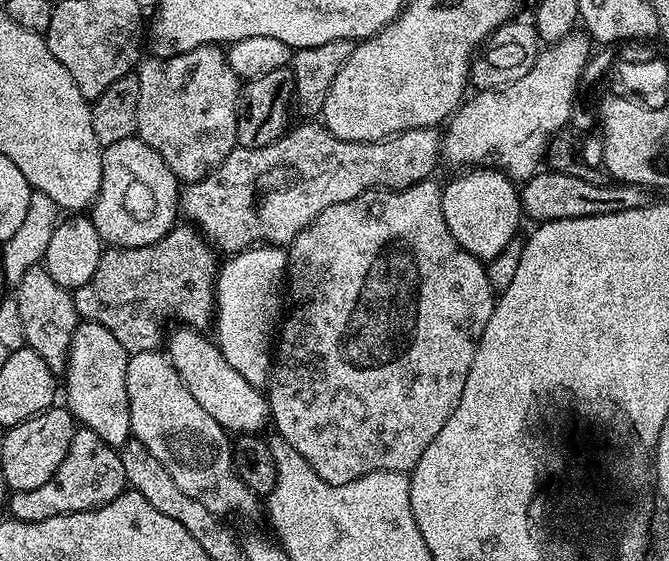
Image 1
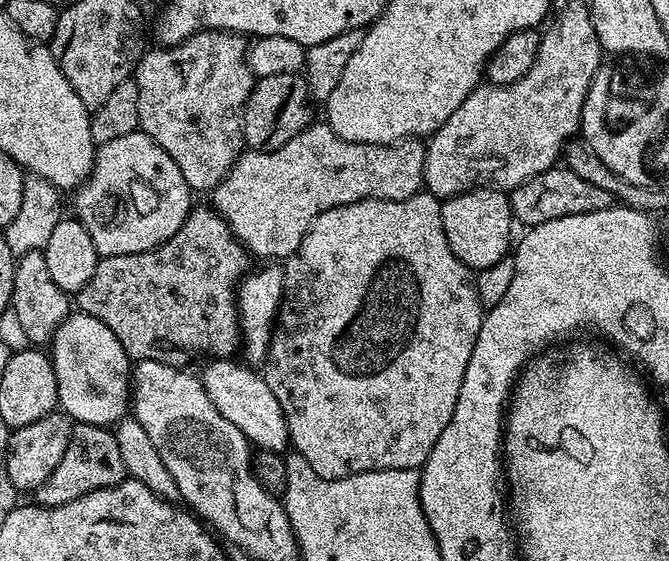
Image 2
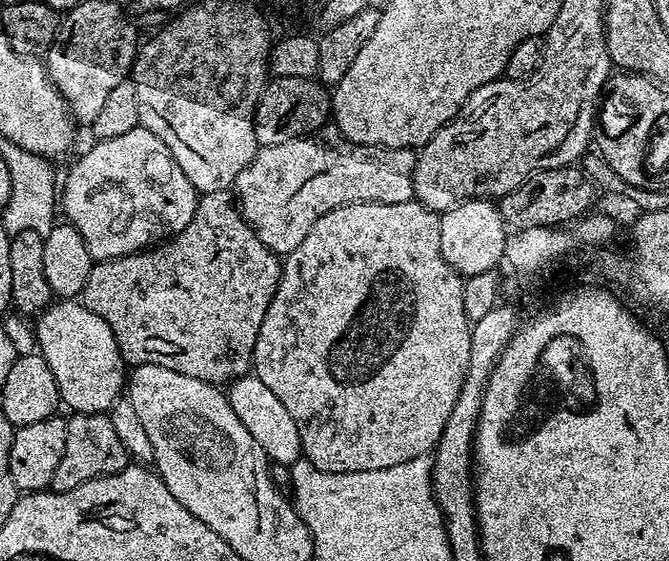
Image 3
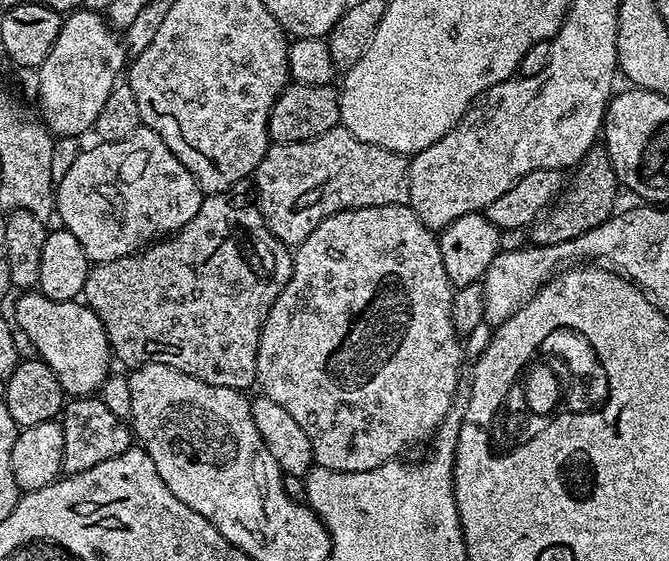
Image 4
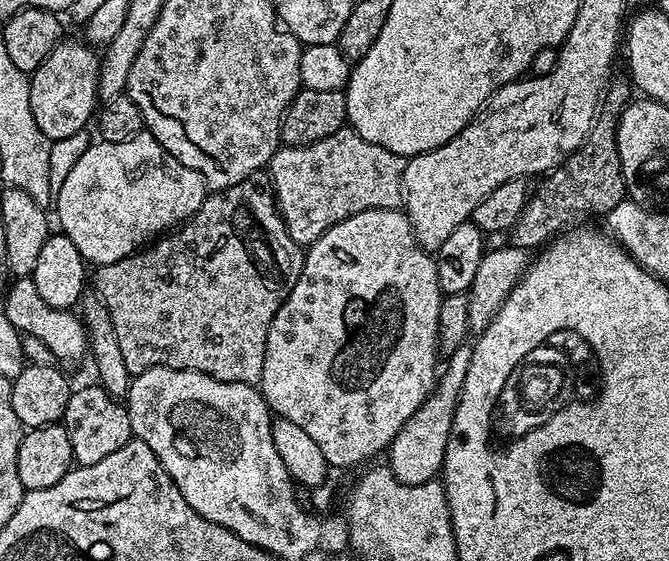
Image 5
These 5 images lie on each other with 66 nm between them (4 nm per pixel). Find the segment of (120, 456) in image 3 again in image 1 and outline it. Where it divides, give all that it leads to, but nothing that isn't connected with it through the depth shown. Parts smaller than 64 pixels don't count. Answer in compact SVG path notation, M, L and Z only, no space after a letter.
M80 426L77 427L74 438L70 438L70 450L66 450L66 458L62 458L62 466L58 466L54 478L50 478L50 482L45 482L43 486L38 486L38 490L12 492L8 497L6 511L13 520L42 522L46 518L58 518L62 514L74 514L75 512L101 508L106 502L121 496L128 487L119 451L107 445L94 430Z

